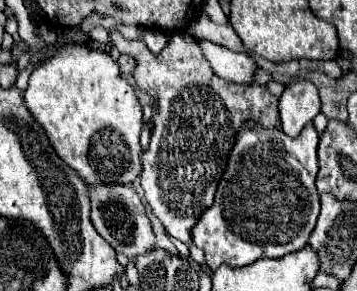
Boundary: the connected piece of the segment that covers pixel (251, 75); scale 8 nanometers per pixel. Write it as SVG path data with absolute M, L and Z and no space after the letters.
M199 42L203 54L207 56L213 72L221 76L227 82L237 82L237 84L249 84L255 82L255 72L259 64L255 58L243 52L233 52L223 46L217 46L213 42Z

